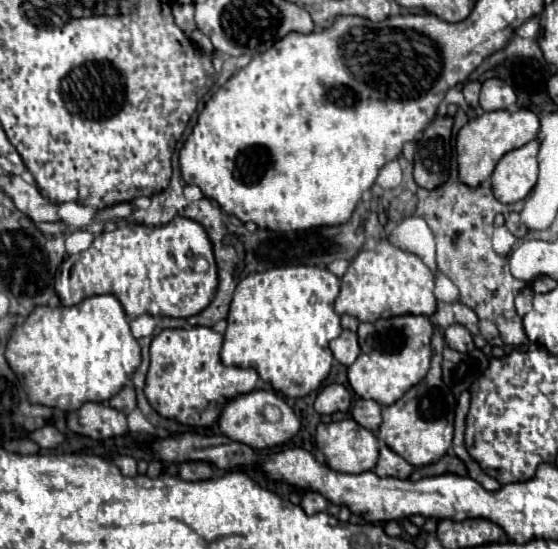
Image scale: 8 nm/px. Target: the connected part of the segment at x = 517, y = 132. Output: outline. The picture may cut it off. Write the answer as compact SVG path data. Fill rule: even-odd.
M531 110L485 112L483 116L467 122L459 130L457 142L455 142L457 164L459 164L459 180L463 184L467 184L467 186L479 186L479 184L483 184L491 176L495 164L499 162L499 158L503 154L507 154L509 150L521 148L527 142L535 140L537 132L539 132L539 118Z

